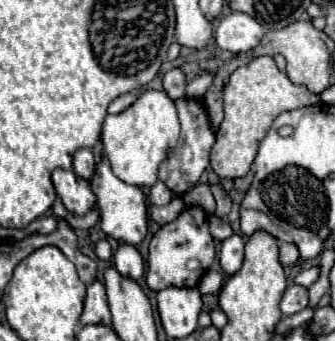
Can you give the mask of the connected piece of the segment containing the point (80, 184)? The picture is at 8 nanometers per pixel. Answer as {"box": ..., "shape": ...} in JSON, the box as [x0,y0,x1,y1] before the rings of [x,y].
{"box":[53,170,95,216],"shape":[[[53,170],[53,186],[57,196],[63,200],[67,212],[75,216],[85,216],[95,206],[95,194],[87,180],[79,178],[73,170]]]}

